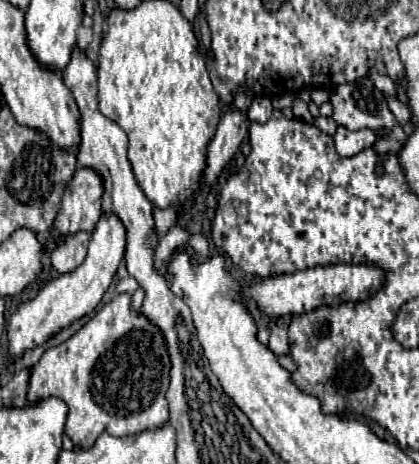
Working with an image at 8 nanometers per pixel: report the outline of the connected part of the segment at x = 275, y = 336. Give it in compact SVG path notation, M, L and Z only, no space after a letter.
M270 323L270 329L272 329L272 335L270 335L268 347L276 355L288 355L288 331L276 323Z

